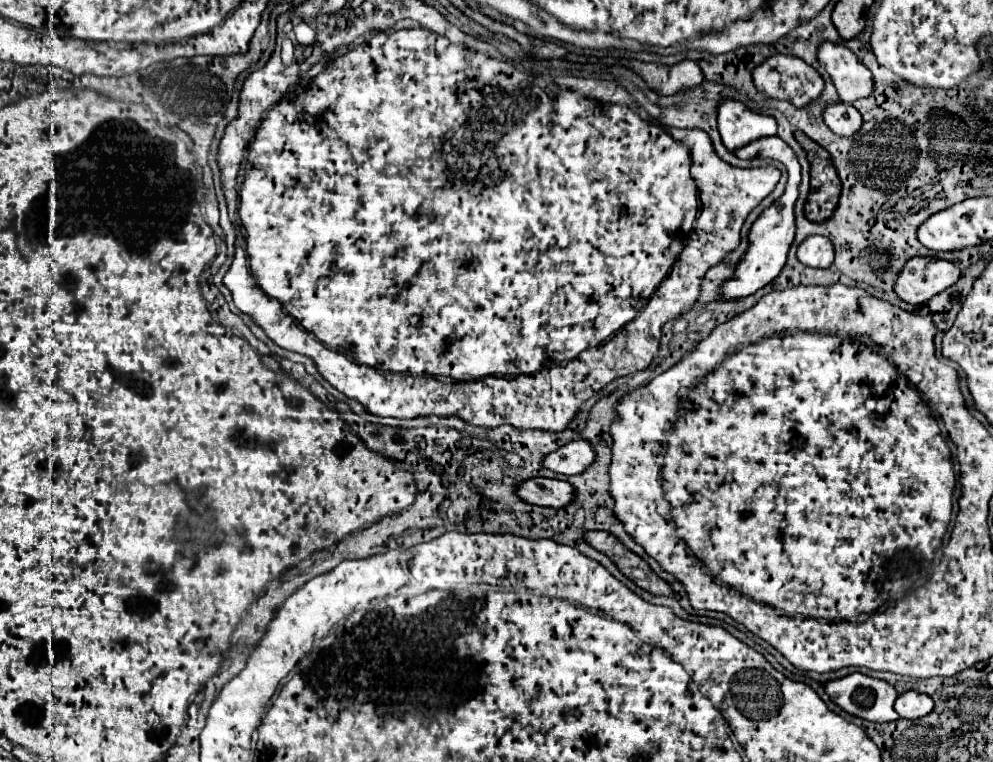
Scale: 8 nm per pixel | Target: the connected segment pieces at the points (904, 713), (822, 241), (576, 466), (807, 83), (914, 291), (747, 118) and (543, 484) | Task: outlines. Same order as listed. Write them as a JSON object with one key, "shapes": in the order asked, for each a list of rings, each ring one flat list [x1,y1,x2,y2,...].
{"shapes":[[[906,691,896,699,894,709,898,711,900,717,904,719,920,719,932,711,934,703,928,695,918,693,918,691]],[[812,235,800,243,798,259,808,267,828,269,834,263,834,247,826,237]],[[580,437,552,451,544,459,544,467,562,475,580,475,594,463,594,459,596,459,594,447,590,445,590,441]],[[772,55,770,59,766,59,760,67,754,69,754,85,760,93,764,93,766,97,772,99,784,99,790,101,794,107,806,107,808,103,816,101,822,91,824,91,824,81,820,77,820,73,806,65,802,59,796,59,792,55]],[[912,257,896,279,894,291,902,301,922,305,934,295,946,291,958,279,960,269,950,261,938,257]],[[724,101,718,107,718,131,724,147,736,151,760,137,776,135,776,119,752,113,740,101]],[[528,479,520,483,518,495,532,505,542,505,542,507,552,507,552,509,562,509,572,499,576,497,574,487,568,481,558,481,558,479]]]}

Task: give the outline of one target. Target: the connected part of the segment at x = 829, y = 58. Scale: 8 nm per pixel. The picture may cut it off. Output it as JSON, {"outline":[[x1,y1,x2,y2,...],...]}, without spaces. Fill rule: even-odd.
{"outline":[[822,43,818,49,818,61,828,71,838,89,840,101,854,103,872,95,874,77,868,67,844,45]]}

